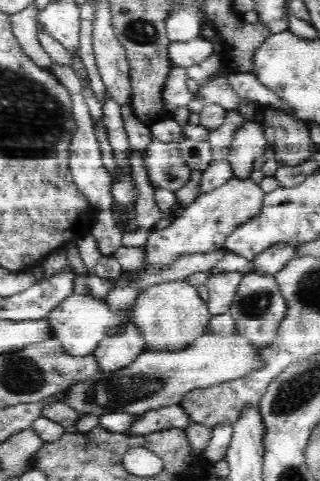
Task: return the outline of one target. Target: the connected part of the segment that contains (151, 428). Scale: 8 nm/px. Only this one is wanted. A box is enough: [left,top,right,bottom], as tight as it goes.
[124,404,190,436]

